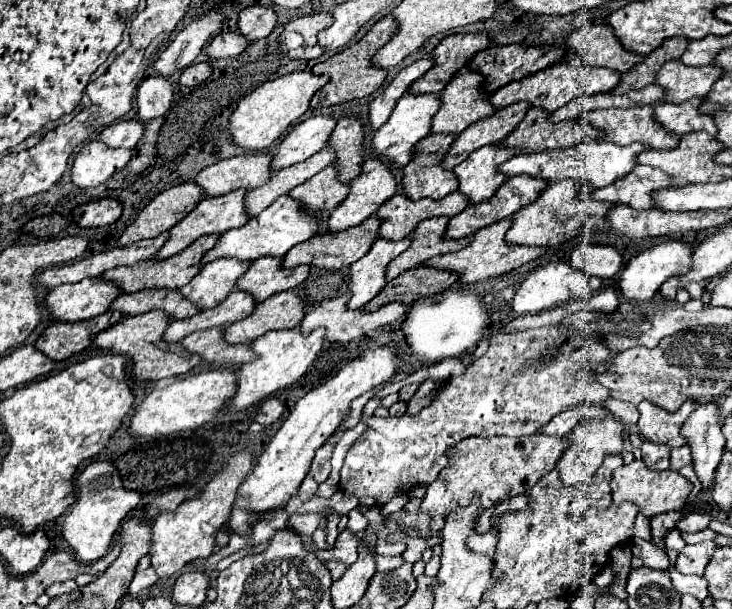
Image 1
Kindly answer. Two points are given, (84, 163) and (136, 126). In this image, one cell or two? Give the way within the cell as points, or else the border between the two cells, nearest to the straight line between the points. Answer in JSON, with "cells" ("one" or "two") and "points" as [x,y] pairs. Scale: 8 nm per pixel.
{"cells":"two","points":[[98,139],[102,142],[105,142],[105,145],[108,145],[109,147],[131,150]]}

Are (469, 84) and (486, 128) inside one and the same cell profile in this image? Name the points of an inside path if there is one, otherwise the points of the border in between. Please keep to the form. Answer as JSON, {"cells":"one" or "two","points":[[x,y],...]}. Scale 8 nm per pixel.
{"cells":"two","points":[[456,136],[469,127],[471,123],[485,119],[486,116],[489,117],[496,110]]}

